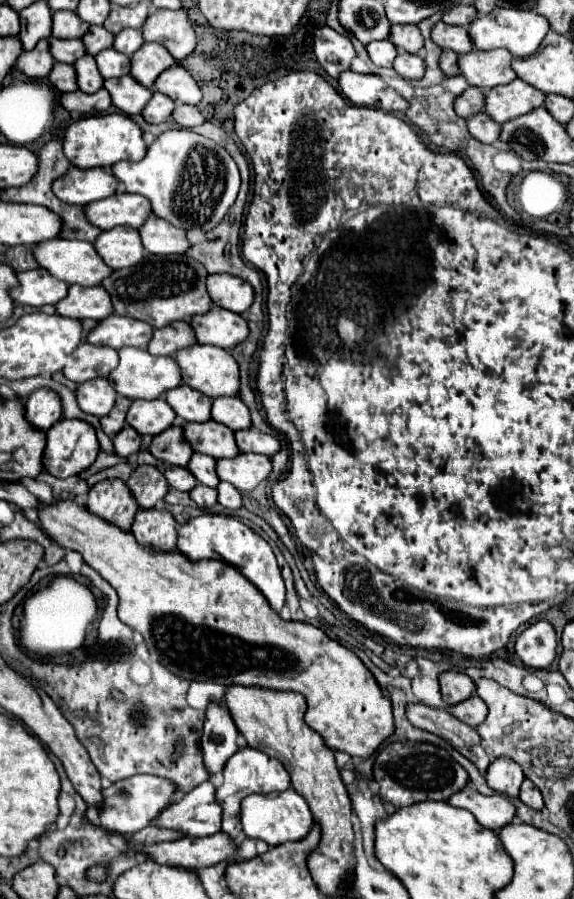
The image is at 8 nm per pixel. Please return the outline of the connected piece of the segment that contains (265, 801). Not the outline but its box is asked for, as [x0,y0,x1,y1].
[241,788,313,846]

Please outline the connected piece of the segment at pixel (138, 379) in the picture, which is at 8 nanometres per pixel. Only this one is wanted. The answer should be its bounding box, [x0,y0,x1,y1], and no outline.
[109,348,183,400]

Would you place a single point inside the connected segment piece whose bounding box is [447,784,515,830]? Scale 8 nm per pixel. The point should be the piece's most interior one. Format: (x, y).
(493, 812)

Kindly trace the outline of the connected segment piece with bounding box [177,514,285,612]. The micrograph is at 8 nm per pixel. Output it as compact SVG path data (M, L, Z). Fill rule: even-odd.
M205 514L197 516L185 524L179 526L179 540L177 550L183 552L191 560L203 560L203 558L217 558L227 564L231 564L235 570L239 570L259 592L267 598L271 608L279 612L285 604L285 584L275 560L275 554L271 546L257 536L249 526L235 518L227 518L221 514Z

